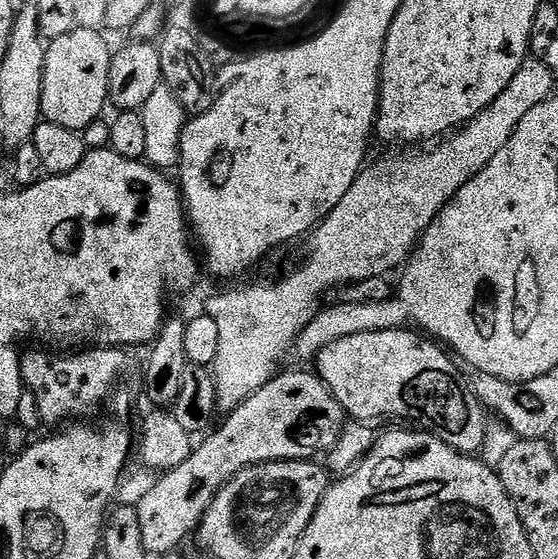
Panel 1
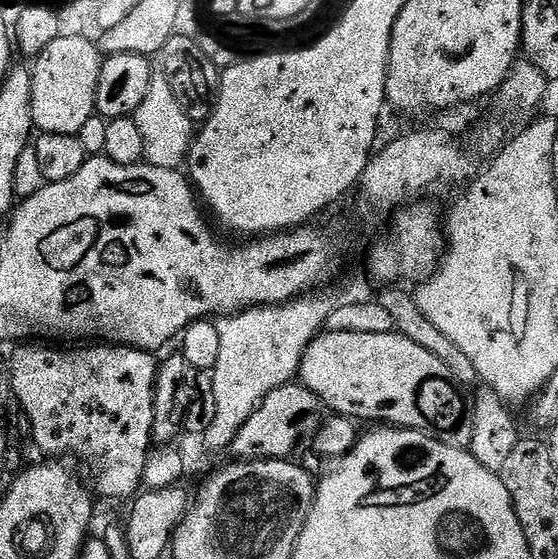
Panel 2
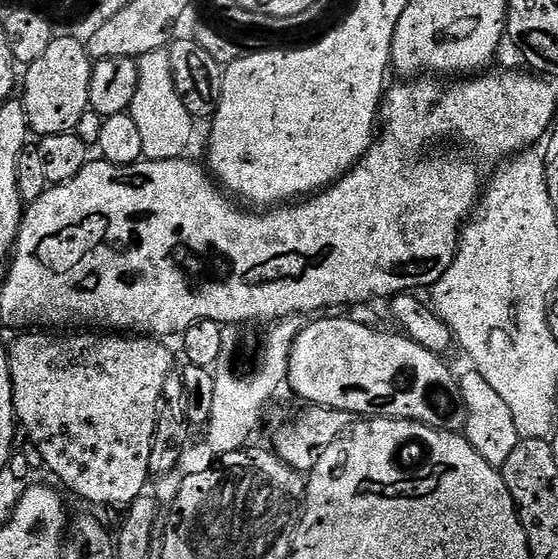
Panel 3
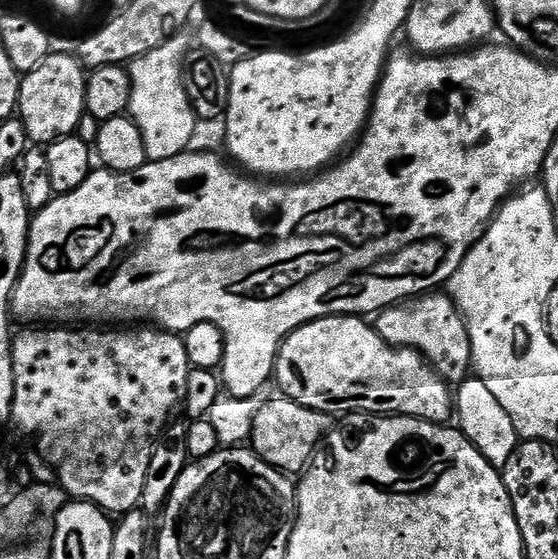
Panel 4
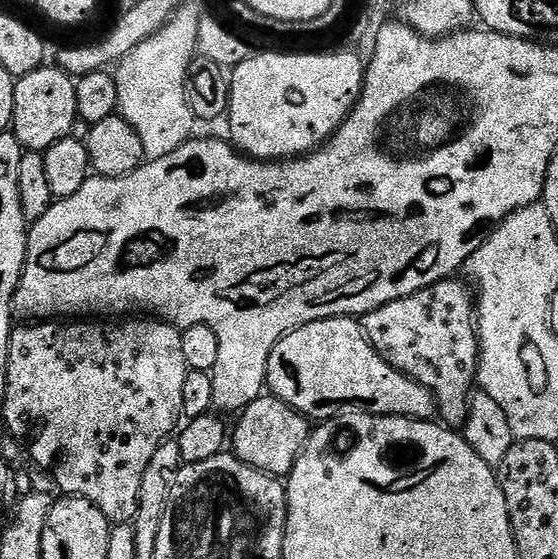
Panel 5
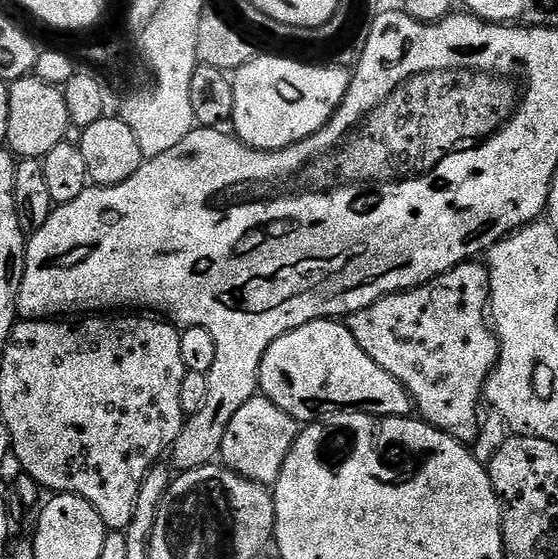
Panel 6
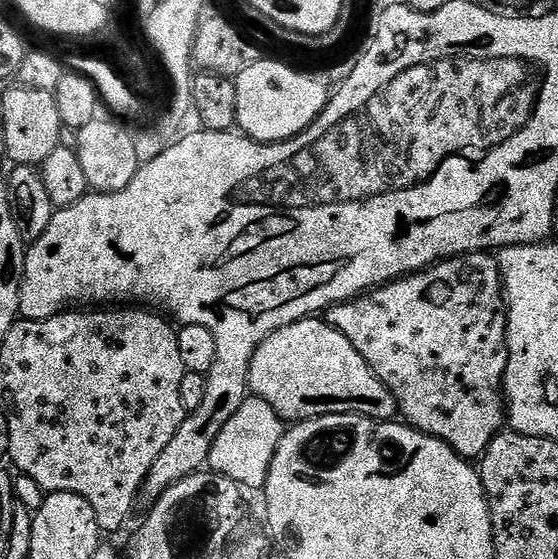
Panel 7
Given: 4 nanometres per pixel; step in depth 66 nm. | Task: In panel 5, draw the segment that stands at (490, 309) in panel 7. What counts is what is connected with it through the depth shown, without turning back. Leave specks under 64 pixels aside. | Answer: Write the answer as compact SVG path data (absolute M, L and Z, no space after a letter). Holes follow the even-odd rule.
M460 278L439 280L434 286L426 286L426 290L418 290L418 294L398 298L378 310L367 312L362 317L364 333L376 353L387 364L407 373L432 393L432 397L436 399L439 419L448 426L460 426L465 423L469 399L478 380L480 363L480 333L476 327L478 304L474 299L473 289L469 285L468 288Z

